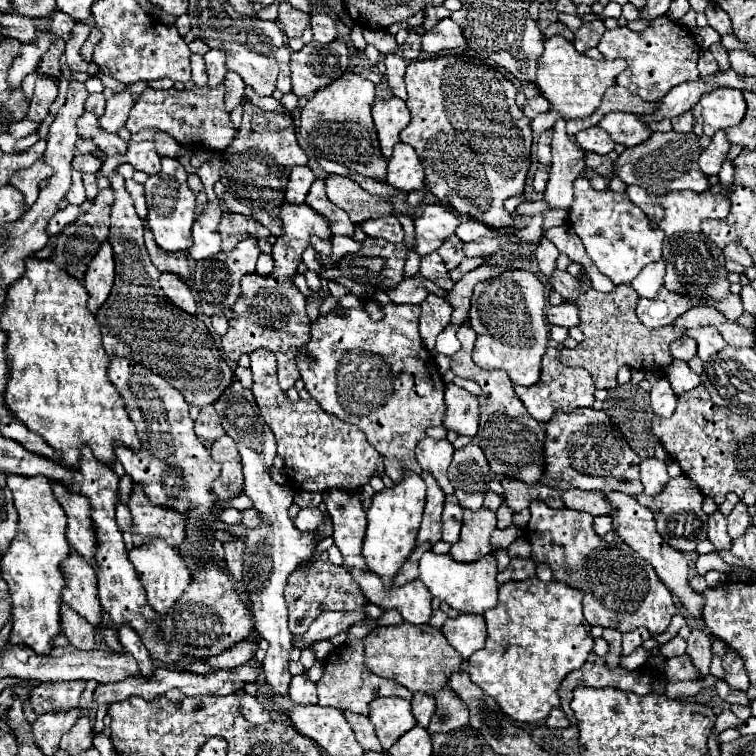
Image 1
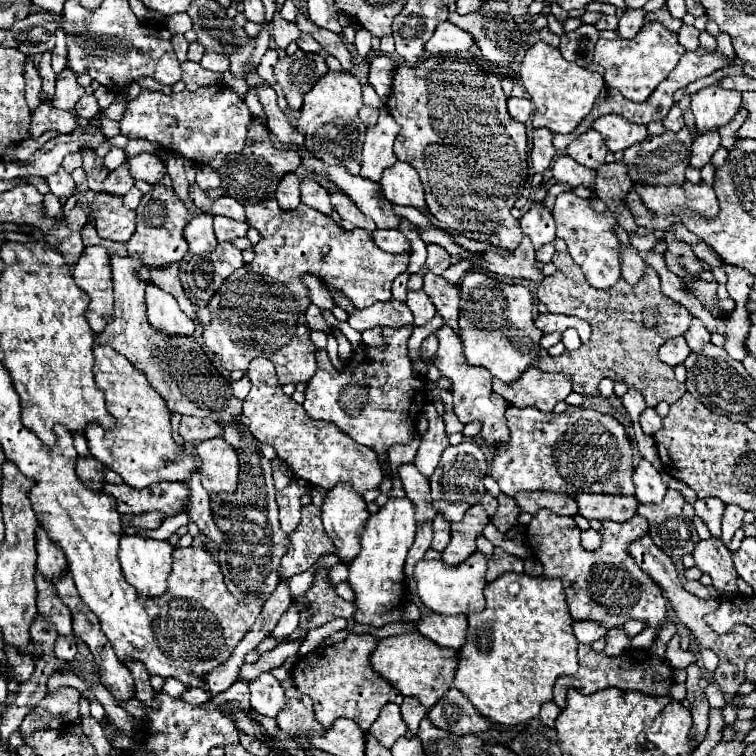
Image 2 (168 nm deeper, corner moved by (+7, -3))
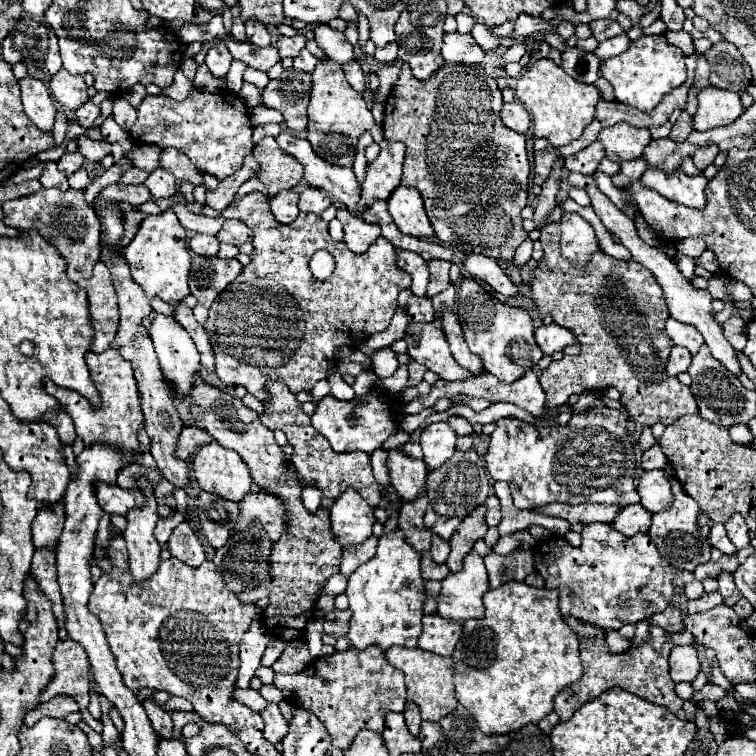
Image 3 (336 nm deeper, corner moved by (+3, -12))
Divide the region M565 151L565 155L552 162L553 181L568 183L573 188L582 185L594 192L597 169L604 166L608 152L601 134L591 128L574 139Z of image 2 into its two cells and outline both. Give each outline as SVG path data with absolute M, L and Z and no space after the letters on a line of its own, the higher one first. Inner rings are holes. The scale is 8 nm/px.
M591 128L574 139L565 151L566 155L580 165L597 172L597 169L605 164L608 149L601 134Z
M565 154L557 157L552 162L551 171L553 181L557 183L568 183L573 188L582 185L589 191L594 192L596 171L580 165L577 161L571 159L569 155Z

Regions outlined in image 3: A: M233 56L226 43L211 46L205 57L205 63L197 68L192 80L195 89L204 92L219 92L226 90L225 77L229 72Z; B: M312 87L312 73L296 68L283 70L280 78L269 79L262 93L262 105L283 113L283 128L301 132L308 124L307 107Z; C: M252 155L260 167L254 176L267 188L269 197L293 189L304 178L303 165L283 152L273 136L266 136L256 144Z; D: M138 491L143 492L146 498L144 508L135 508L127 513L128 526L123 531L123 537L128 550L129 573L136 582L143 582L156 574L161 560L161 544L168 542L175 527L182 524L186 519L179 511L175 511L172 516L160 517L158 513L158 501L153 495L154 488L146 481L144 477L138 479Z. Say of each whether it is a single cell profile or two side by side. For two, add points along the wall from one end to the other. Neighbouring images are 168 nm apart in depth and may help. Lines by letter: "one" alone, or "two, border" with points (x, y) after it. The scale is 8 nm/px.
A: two, border (204, 64), (212, 75), (224, 79)
B: one
C: one
D: two, border (160, 517), (153, 527), (154, 538), (160, 544)

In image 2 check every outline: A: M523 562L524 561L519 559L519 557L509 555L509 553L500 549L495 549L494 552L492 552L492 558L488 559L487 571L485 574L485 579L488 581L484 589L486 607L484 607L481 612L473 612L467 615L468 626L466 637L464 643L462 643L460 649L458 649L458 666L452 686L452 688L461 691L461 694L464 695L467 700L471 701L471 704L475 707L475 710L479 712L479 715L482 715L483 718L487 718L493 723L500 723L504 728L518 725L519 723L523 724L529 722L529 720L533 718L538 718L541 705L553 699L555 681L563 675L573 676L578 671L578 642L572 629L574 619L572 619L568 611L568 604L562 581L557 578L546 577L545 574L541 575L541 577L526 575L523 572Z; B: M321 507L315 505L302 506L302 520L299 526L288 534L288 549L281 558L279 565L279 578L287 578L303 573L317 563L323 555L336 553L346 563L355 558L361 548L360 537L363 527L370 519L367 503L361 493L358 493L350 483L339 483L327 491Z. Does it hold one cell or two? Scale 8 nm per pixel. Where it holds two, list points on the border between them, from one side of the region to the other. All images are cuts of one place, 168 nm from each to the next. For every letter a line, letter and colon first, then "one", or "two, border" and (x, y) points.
A: two, border (523, 573), (504, 572), (488, 582)
B: two, border (320, 507), (322, 527), (332, 541), (336, 552)

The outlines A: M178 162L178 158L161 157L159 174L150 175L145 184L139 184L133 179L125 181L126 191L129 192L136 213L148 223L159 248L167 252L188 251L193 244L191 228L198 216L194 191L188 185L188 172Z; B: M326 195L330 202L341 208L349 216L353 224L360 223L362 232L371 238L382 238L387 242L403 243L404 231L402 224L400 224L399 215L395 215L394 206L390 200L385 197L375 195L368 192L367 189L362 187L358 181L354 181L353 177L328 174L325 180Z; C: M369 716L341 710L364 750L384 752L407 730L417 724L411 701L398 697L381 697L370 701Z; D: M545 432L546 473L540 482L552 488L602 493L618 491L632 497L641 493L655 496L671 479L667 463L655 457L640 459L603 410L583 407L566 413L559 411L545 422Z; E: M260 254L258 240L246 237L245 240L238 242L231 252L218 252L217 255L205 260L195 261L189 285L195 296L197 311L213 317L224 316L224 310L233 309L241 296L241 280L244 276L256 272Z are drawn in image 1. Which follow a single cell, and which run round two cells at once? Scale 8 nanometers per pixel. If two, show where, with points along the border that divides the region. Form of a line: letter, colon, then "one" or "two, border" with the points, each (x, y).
A: two, border (143, 185), (144, 200), (147, 205), (147, 216), (144, 220)
B: two, border (394, 215), (382, 215), (359, 222)
C: two, border (368, 716), (367, 718), (374, 728), (377, 740), (384, 750)
D: two, border (641, 459), (638, 464), (638, 475), (643, 492)
E: one

